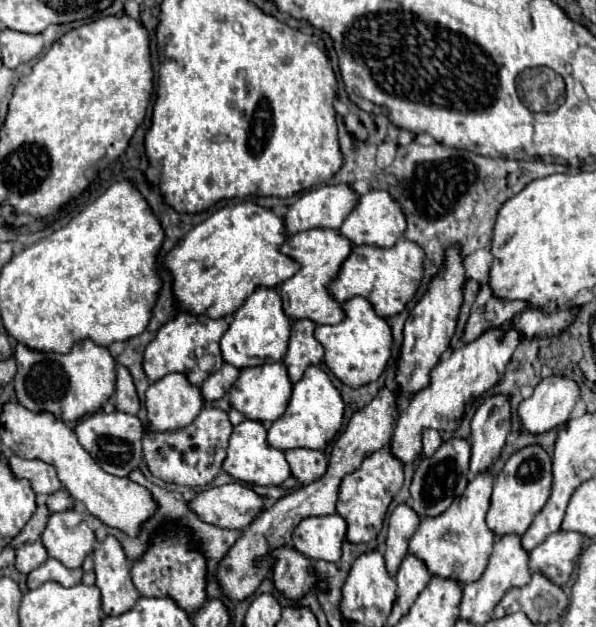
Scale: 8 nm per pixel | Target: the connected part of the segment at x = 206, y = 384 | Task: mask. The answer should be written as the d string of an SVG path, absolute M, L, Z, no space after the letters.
M223 363L223 367L219 371L211 373L203 381L203 385L201 385L203 399L207 403L213 403L213 401L221 399L229 391L229 387L237 381L237 377L239 377L239 369L233 367L233 365L229 365L229 363Z

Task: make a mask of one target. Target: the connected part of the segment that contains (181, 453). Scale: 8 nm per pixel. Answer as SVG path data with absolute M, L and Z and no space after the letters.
M205 407L199 417L187 425L187 429L177 429L171 433L155 433L145 429L143 433L143 459L151 475L187 487L205 487L221 471L221 463L227 457L227 445L233 425L225 411L217 407Z

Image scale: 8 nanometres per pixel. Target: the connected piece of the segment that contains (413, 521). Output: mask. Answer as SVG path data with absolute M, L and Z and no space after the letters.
M399 503L389 517L389 535L385 549L385 563L391 577L397 573L403 557L407 555L409 539L413 537L417 527L419 527L419 515L407 503Z

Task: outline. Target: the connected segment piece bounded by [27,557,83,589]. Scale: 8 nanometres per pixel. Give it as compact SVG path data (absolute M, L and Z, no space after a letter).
M49 557L41 567L37 567L35 571L29 573L27 587L37 589L39 585L43 585L47 581L55 581L55 583L59 583L63 587L71 587L71 585L81 583L81 577L83 577L81 569L67 569L57 559Z

